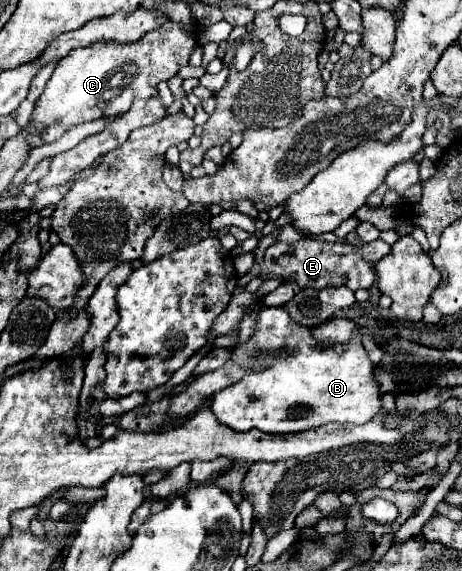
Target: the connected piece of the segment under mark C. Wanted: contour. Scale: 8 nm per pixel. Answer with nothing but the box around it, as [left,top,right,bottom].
[32,20,196,130]

